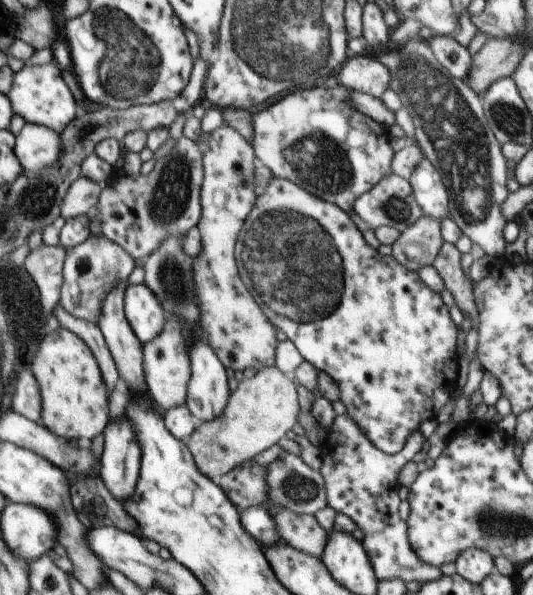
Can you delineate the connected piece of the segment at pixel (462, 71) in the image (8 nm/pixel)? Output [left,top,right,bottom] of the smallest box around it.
[428,35,472,81]

